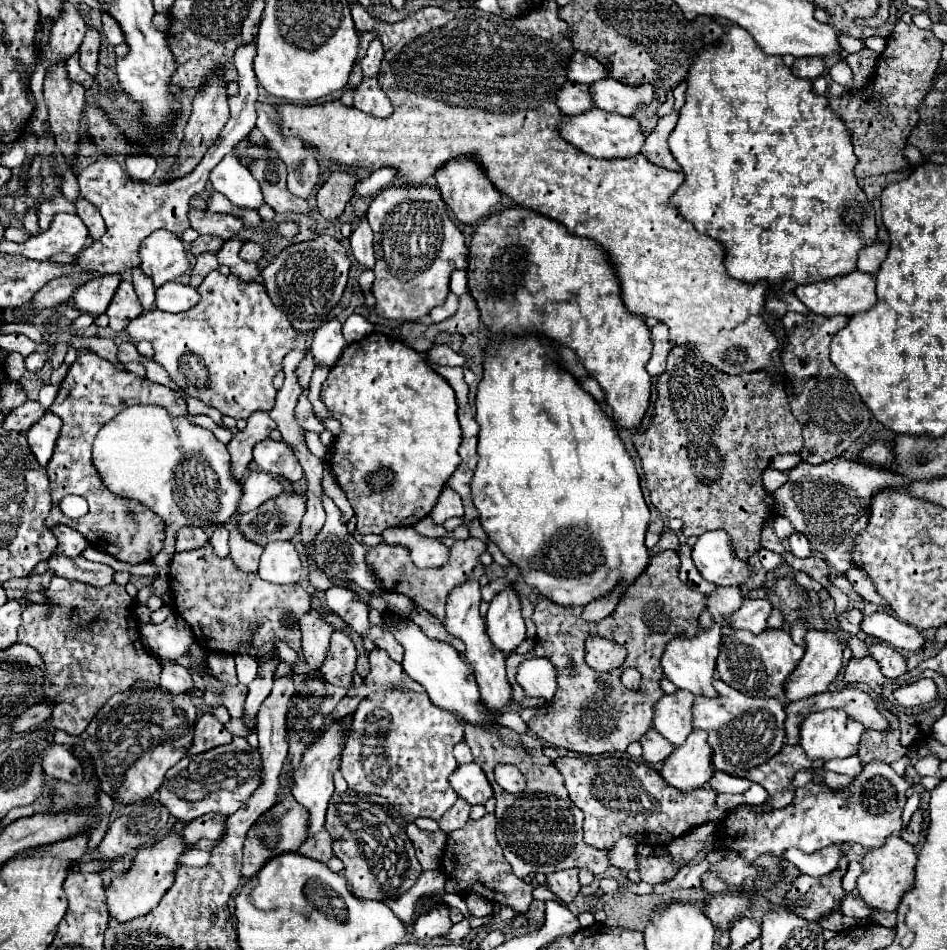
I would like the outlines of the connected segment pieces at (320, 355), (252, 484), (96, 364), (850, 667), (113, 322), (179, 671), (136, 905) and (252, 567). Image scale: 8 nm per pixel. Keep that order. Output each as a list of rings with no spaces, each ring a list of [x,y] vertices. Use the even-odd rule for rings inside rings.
[[[331,319],[325,325],[321,325],[315,331],[313,343],[311,343],[315,363],[317,365],[329,365],[329,367],[337,363],[337,359],[341,357],[345,347],[347,347],[347,343],[343,339],[339,319]]]
[[[263,471],[249,473],[241,485],[243,485],[243,495],[239,503],[239,513],[249,513],[267,499],[275,499],[283,491],[281,483]]]
[[[91,351],[79,353],[77,361],[69,367],[67,377],[63,379],[61,389],[63,393],[59,393],[55,403],[51,405],[51,411],[59,415],[63,421],[53,457],[47,463],[51,497],[53,497],[53,503],[61,503],[65,495],[79,495],[89,503],[89,513],[79,519],[67,519],[55,505],[47,519],[47,527],[65,523],[75,531],[79,531],[95,549],[105,551],[119,561],[127,561],[127,563],[151,561],[163,549],[165,523],[149,507],[141,505],[139,501],[119,499],[103,485],[91,461],[91,445],[97,431],[107,421],[105,415],[117,415],[125,407],[135,403],[159,403],[161,407],[167,407],[167,411],[173,415],[185,415],[187,413],[185,399],[179,397],[169,387],[157,385],[149,379],[141,379],[129,371],[117,369],[111,361],[105,361]],[[55,511],[59,511],[59,515],[55,515]]]
[[[851,657],[845,667],[845,681],[847,683],[865,683],[875,693],[881,695],[882,686],[892,680],[883,677],[883,673],[873,657],[863,657],[863,659]]]
[[[123,281],[107,309],[109,315],[109,327],[113,331],[123,331],[127,323],[143,313],[143,307],[137,299],[137,293],[129,281]]]
[[[163,663],[161,687],[163,687],[163,689],[167,689],[169,693],[173,693],[173,695],[191,693],[191,691],[195,689],[189,669],[179,667],[179,665],[175,665],[175,663]]]
[[[177,821],[171,831],[155,845],[143,849],[137,853],[135,861],[133,861],[133,867],[115,877],[109,885],[109,889],[105,891],[107,895],[107,907],[109,907],[109,915],[115,917],[117,921],[129,921],[129,919],[135,919],[135,917],[143,917],[147,915],[153,907],[159,905],[161,897],[165,895],[165,891],[169,891],[169,887],[173,885],[175,881],[175,871],[177,867],[181,865],[179,857],[187,851],[187,843],[183,841],[183,829],[185,829],[185,821]]]
[[[233,529],[229,535],[229,547],[231,547],[229,557],[241,571],[249,571],[249,573],[257,571],[259,555],[263,553],[263,547],[249,543],[249,539],[245,539],[245,535],[241,535],[241,531],[237,529]]]

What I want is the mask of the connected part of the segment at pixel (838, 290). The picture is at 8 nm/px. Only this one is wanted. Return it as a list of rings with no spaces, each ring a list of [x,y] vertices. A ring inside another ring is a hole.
[[[859,269],[851,271],[849,275],[841,275],[841,277],[833,277],[829,281],[819,281],[819,283],[805,283],[795,287],[795,295],[813,311],[819,315],[855,315],[859,311],[867,311],[877,303],[877,295],[875,295],[875,275],[871,273],[863,273]]]

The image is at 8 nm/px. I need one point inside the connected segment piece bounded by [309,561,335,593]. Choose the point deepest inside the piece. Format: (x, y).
(318, 579)

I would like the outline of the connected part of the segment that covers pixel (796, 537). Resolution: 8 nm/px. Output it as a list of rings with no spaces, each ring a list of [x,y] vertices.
[[[795,532],[789,537],[788,541],[794,556],[803,559],[813,556],[811,555],[813,554],[813,550],[805,535]]]

